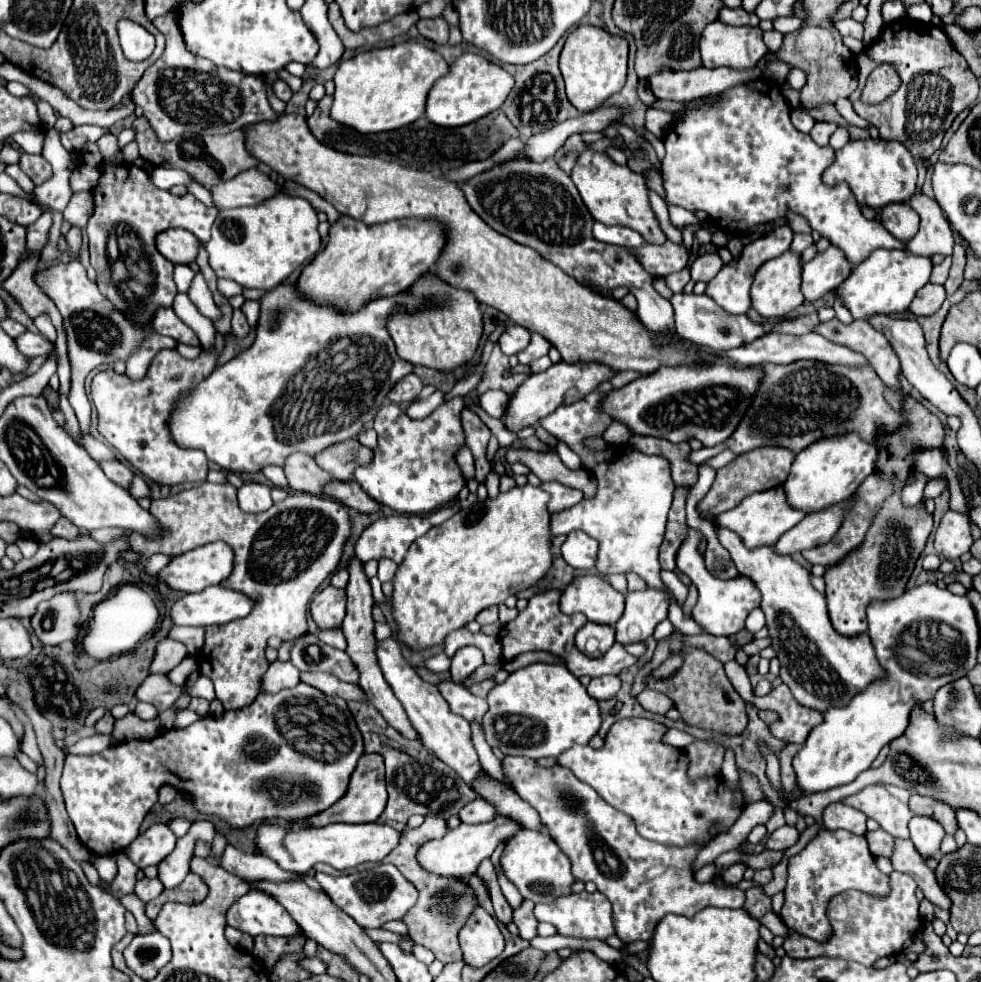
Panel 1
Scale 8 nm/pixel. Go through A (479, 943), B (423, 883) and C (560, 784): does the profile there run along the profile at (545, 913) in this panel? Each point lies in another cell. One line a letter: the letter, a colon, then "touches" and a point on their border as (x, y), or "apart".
A: apart
B: apart
C: touches (612, 909)

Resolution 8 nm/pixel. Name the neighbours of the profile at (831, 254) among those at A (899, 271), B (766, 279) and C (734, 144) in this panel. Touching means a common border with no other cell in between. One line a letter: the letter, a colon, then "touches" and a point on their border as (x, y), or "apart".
A: touches (846, 278)
B: touches (800, 283)
C: touches (843, 254)

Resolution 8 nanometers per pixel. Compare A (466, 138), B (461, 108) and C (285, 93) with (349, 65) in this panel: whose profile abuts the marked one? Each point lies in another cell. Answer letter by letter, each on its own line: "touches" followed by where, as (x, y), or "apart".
A: touches (360, 131)
B: touches (432, 86)
C: apart

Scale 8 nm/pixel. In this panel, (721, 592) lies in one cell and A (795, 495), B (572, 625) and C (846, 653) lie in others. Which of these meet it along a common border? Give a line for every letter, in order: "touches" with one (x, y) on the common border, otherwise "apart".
A: apart
B: apart
C: touches (754, 585)

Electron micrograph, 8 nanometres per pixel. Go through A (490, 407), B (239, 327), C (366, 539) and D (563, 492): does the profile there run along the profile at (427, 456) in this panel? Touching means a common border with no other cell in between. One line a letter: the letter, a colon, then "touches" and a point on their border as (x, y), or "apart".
A: apart
B: apart
C: touches (424, 513)
D: apart

